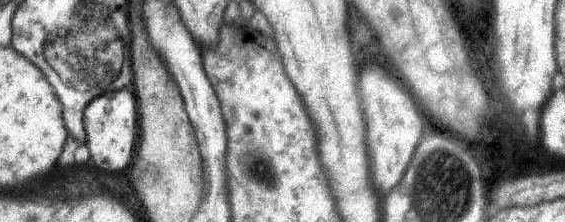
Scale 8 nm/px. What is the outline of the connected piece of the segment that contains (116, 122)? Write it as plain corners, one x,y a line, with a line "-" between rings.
130,87
121,88
112,92
103,92
83,108
82,113
84,135
89,151
89,161
97,165
101,171
113,173
113,171
127,171
137,144
138,113
136,97

